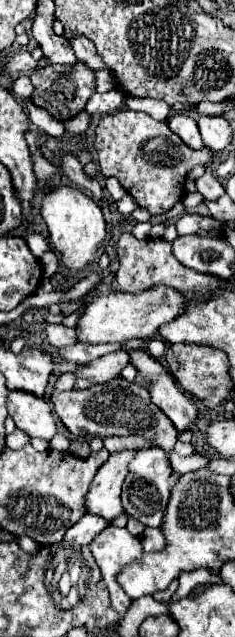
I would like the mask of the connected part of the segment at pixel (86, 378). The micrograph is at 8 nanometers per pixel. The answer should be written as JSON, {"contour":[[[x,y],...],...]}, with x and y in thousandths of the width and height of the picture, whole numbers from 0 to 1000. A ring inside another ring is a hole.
{"contour":[[[494,551],[443,560],[417,560],[383,570],[340,573],[315,589],[323,601],[315,611],[374,611],[391,604],[434,604],[511,589],[511,582],[545,573],[545,554],[536,551]]]}

